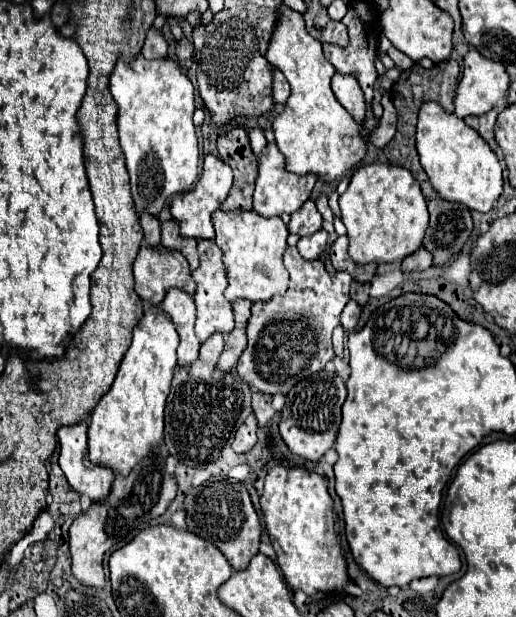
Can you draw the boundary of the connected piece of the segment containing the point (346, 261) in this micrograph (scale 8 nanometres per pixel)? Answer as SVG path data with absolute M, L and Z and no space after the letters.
M339 236L339 238L331 244L329 258L331 258L331 264L333 264L335 270L349 272L351 276L357 274L357 264L355 264L355 262L349 258L349 254L347 254L347 236Z

